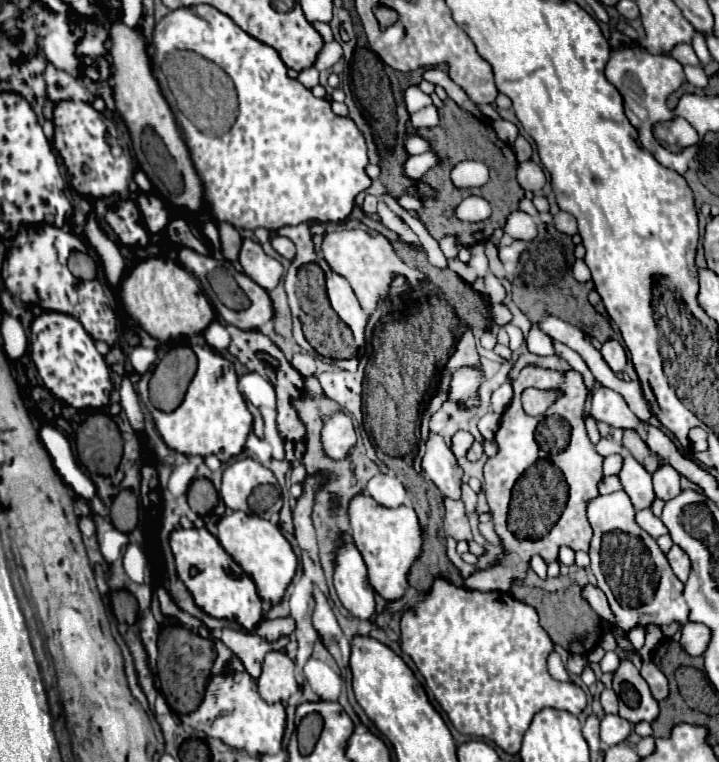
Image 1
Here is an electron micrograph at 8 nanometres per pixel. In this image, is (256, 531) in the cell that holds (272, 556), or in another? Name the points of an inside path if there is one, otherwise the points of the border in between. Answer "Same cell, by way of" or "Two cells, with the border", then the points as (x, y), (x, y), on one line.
Same cell, by way of (268, 541)

